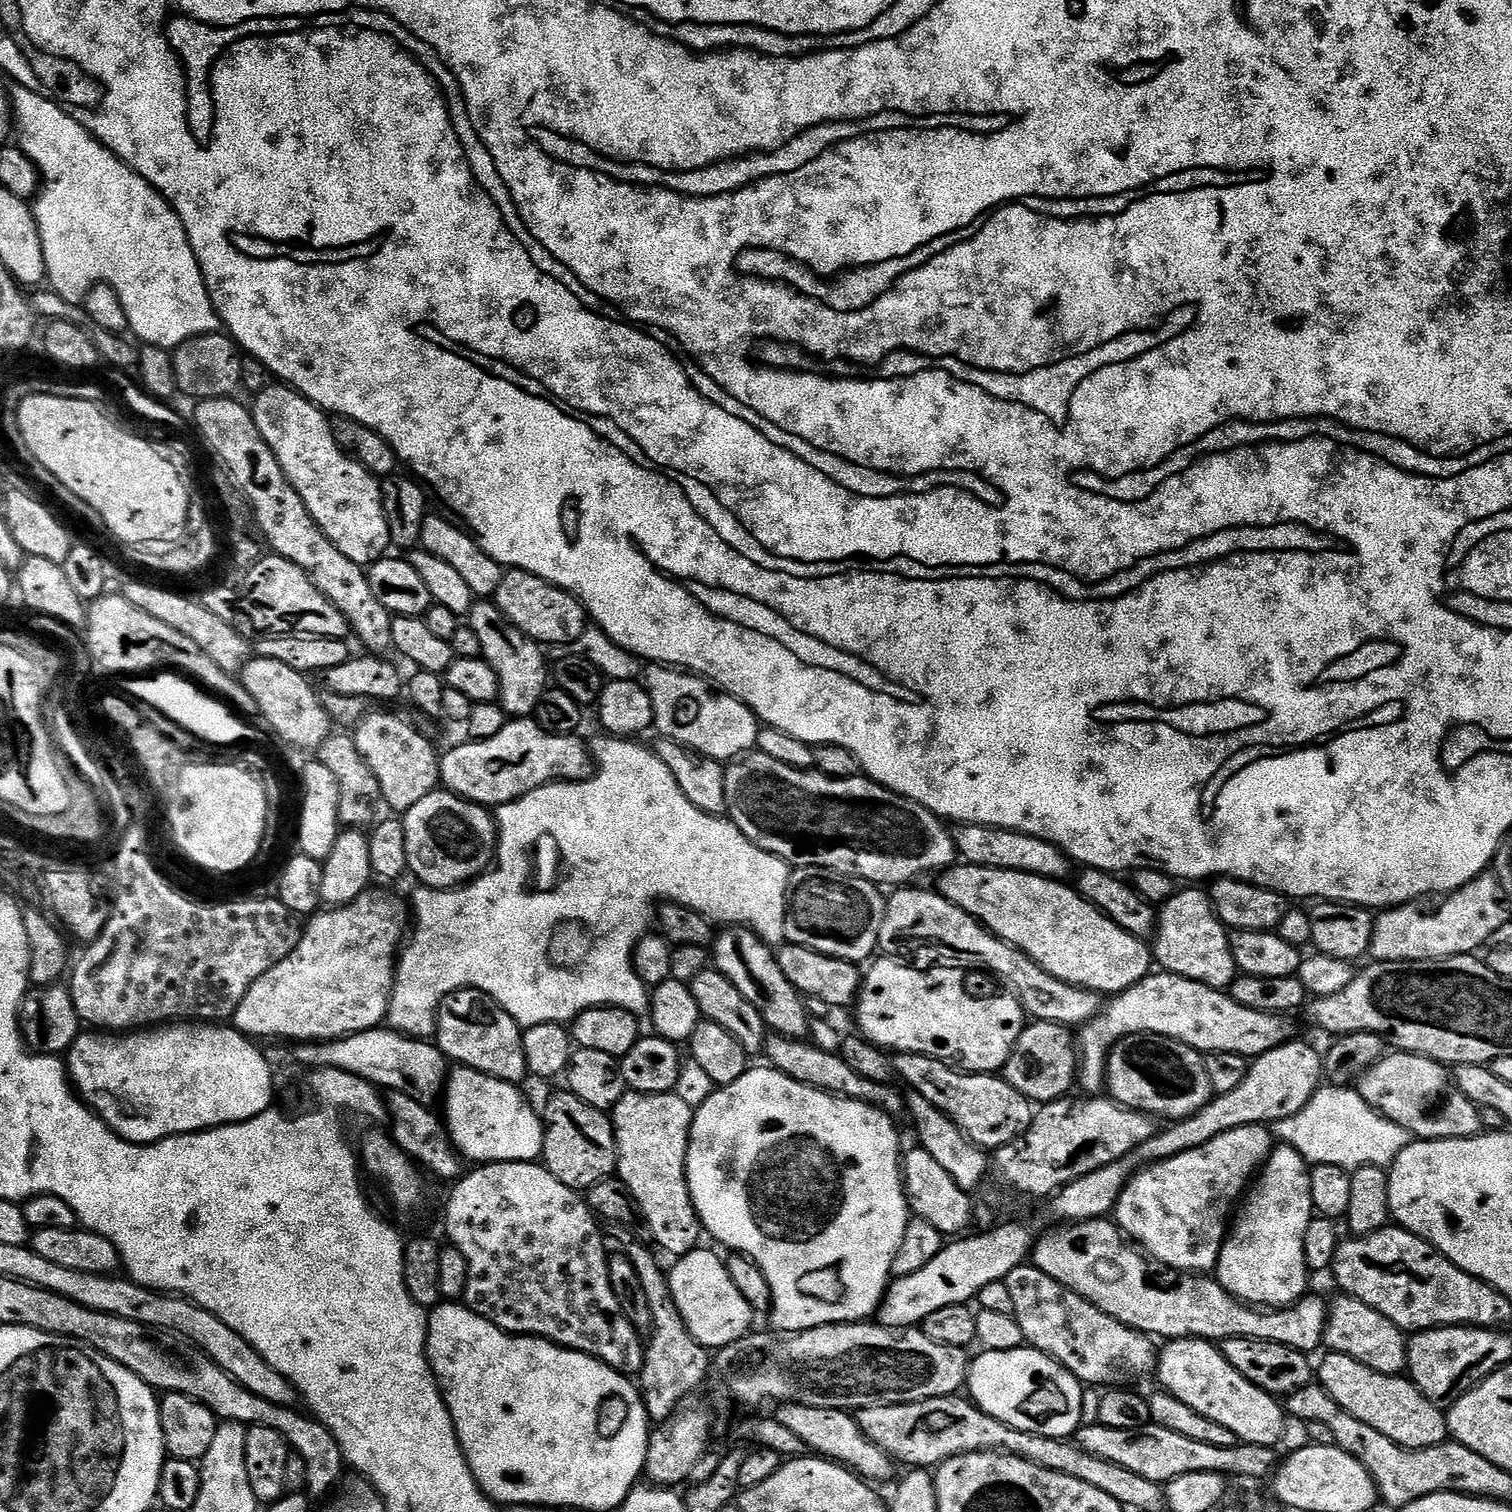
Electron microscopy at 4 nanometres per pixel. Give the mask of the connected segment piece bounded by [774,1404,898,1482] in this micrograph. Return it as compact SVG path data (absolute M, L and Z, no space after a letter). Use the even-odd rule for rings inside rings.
M782 1404L775 1409L774 1419L782 1422L786 1430L794 1433L794 1438L803 1442L809 1453L823 1459L843 1464L845 1468L856 1473L865 1481L888 1480L898 1469L897 1461L870 1440L858 1426L855 1415L843 1408L819 1408L818 1406L802 1406L801 1404Z

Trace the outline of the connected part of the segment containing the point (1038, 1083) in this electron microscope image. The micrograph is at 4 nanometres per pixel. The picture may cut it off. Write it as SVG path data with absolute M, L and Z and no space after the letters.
M1032 1020L1022 1030L1014 1050L1002 1069L1002 1078L1026 1099L1043 1106L1051 1100L1062 1100L1078 1080L1078 1048L1067 1027L1045 1020Z

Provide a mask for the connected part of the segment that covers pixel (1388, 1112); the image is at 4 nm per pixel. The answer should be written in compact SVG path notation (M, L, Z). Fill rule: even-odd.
M1399 1050L1389 1051L1383 1056L1377 1064L1366 1069L1361 1076L1358 1077L1358 1091L1360 1097L1364 1099L1375 1112L1385 1116L1390 1122L1394 1122L1398 1126L1402 1126L1407 1130L1416 1140L1465 1140L1471 1136L1479 1136L1482 1132L1482 1125L1480 1122L1480 1108L1471 1100L1466 1098L1466 1094L1462 1094L1459 1088L1456 1087L1453 1077L1450 1075L1449 1069L1445 1065L1438 1063L1436 1060L1430 1059L1428 1056L1420 1056L1417 1052L1401 1052Z

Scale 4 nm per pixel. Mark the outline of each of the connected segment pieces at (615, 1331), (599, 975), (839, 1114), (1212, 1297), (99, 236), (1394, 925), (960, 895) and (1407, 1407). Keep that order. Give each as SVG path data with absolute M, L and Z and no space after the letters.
M515 1160L482 1164L473 1169L451 1185L448 1213L444 1216L448 1236L468 1267L468 1281L464 1284L462 1297L466 1307L494 1322L494 1326L503 1332L539 1336L562 1348L603 1360L621 1376L639 1377L644 1365L645 1345L630 1318L622 1314L618 1298L614 1298L608 1273L610 1252L604 1249L601 1225L593 1216L587 1199L577 1189L558 1182L558 1178L554 1178L540 1162Z
M600 734L596 741L591 741L590 751L598 767L586 780L557 782L547 784L522 798L509 804L502 804L495 809L494 819L498 829L496 838L496 858L494 867L483 876L459 888L426 888L417 887L412 896L410 912L417 916L416 929L411 929L410 939L406 947L399 953L396 966L396 983L392 986L392 997L388 1003L387 1023L397 1032L405 1036L432 1038L436 1035L436 1017L440 1015L440 1004L450 994L463 988L476 988L487 992L488 997L500 1004L510 1018L514 1018L521 1029L542 1026L543 1024L567 1025L575 1020L576 1015L587 1008L607 1008L615 1006L627 1012L644 1014L650 1008L649 985L638 978L632 961L632 951L643 936L649 935L651 924L658 912L661 902L675 902L692 908L698 914L707 916L709 920L720 926L739 926L748 928L760 940L769 946L780 946L785 943L786 914L788 913L788 878L790 866L782 858L769 852L763 852L750 842L738 830L731 819L719 816L707 816L686 794L682 794L682 786L674 782L674 774L666 770L666 762L656 756L651 747L643 748L640 742L632 738L613 738Z
M749 1067L748 1071L742 1074L742 1078L738 1078L738 1082L717 1087L712 1096L706 1098L700 1108L695 1109L692 1117L686 1174L703 1231L707 1235L709 1232L718 1243L732 1248L728 1250L733 1253L751 1258L762 1270L762 1274L766 1274L766 1282L770 1282L772 1291L771 1327L777 1333L791 1334L805 1332L807 1328L821 1328L827 1324L867 1321L871 1317L868 1315L871 1312L873 1315L879 1309L880 1302L890 1287L894 1253L902 1242L902 1234L906 1234L910 1219L902 1175L902 1147L900 1148L900 1132L896 1129L897 1121L873 1104L851 1100L845 1096L834 1096L831 1092L794 1082L794 1078L782 1074L776 1068L763 1067Z
M1111 1219L1081 1220L1056 1227L1060 1228L1035 1241L1030 1257L1031 1267L1042 1270L1042 1274L1054 1278L1054 1282L1066 1286L1066 1290L1074 1290L1074 1294L1086 1298L1086 1302L1110 1314L1110 1318L1144 1332L1147 1336L1164 1336L1165 1341L1194 1339L1213 1342L1223 1342L1230 1338L1254 1338L1262 1342L1278 1342L1282 1346L1290 1346L1305 1354L1312 1354L1316 1347L1324 1344L1324 1328L1328 1325L1329 1305L1326 1300L1324 1304L1320 1296L1305 1294L1301 1300L1297 1300L1288 1308L1261 1310L1231 1296L1220 1285L1219 1280L1208 1274L1180 1274L1175 1277L1177 1280L1160 1281L1159 1274L1155 1272L1157 1269L1150 1263L1149 1257L1133 1247Z
M17 87L15 91L16 93L14 91L11 93L10 103L14 109L14 124L18 129L18 136L20 132L18 147L36 163L42 181L42 187L34 200L34 211L36 225L42 238L42 254L46 258L46 270L48 271L46 280L51 291L66 298L66 302L80 304L95 284L110 285L114 290L118 290L118 298L122 298L122 306L126 310L131 335L141 345L153 344L159 348L175 350L188 340L193 340L195 336L208 336L212 332L220 332L222 328L220 315L216 313L216 307L212 304L200 263L188 241L188 231L182 226L180 216L173 210L172 205L151 184L146 183L140 175L133 172L123 160L119 160L109 148L104 147L96 137L90 135L73 116L66 114L57 104L50 102L44 96L39 96L36 92L31 92L29 88Z
M1486 871L1480 876L1475 876L1466 886L1462 886L1457 892L1449 892L1436 909L1419 908L1419 903L1400 904L1397 908L1383 909L1375 917L1372 926L1372 946L1370 956L1373 961L1389 960L1444 960L1448 956L1467 956L1475 953L1475 948L1485 947L1488 944L1490 934L1499 930L1510 918L1509 901L1504 899L1504 891L1500 880L1491 871Z
M967 862L957 863L939 873L935 891L946 897L954 906L980 921L988 931L1000 940L1013 944L1025 952L1046 974L1079 988L1088 988L1101 994L1119 994L1133 988L1153 971L1154 956L1143 939L1118 926L1104 915L1087 898L1080 895L1075 887L1046 876L1035 876L1029 872L1015 872L1005 868L987 868Z
M1334 1351L1327 1353L1321 1364L1318 1364L1318 1382L1358 1422L1366 1422L1366 1426L1374 1426L1378 1434L1386 1434L1390 1442L1403 1448L1429 1448L1445 1443L1449 1439L1448 1417L1445 1409L1438 1407L1411 1379L1403 1375L1387 1376L1378 1370L1370 1370L1370 1366L1362 1366L1354 1358Z

